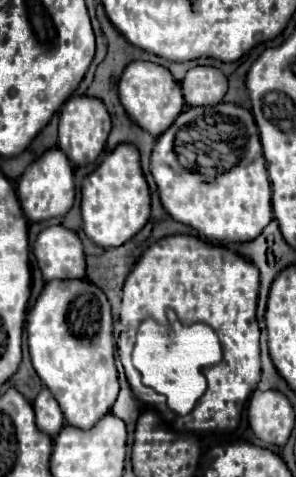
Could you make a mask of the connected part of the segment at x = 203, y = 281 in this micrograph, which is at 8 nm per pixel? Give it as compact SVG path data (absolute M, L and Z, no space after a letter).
M170 235L148 247L126 277L120 309L122 333L118 337L118 355L126 369L126 377L134 397L142 403L160 407L162 417L170 415L166 403L162 401L162 395L142 385L140 373L134 369L130 355L142 317L154 317L156 321L164 323L164 311L174 309L182 325L210 325L220 339L224 355L220 363L204 369L204 375L208 379L206 393L196 403L192 413L186 417L176 417L176 423L172 423L172 427L190 431L236 429L246 401L250 400L254 391L259 390L257 386L261 378L261 360L258 339L261 334L268 335L268 329L261 330L256 323L259 284L259 270L254 269L250 261L226 247L208 245L198 237Z

